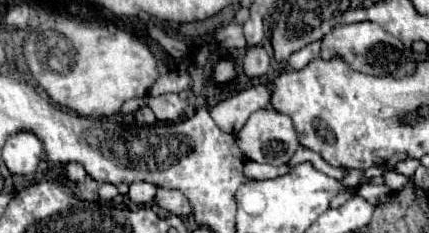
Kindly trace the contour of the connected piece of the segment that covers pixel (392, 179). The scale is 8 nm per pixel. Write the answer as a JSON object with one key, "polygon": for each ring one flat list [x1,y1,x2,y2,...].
{"polygon":[[389,171,389,173,385,173,385,183,393,189,393,191,399,191,399,189,403,189,407,183,411,183,413,181,413,177,405,177,405,175,399,175,399,173,395,173,395,171]]}

